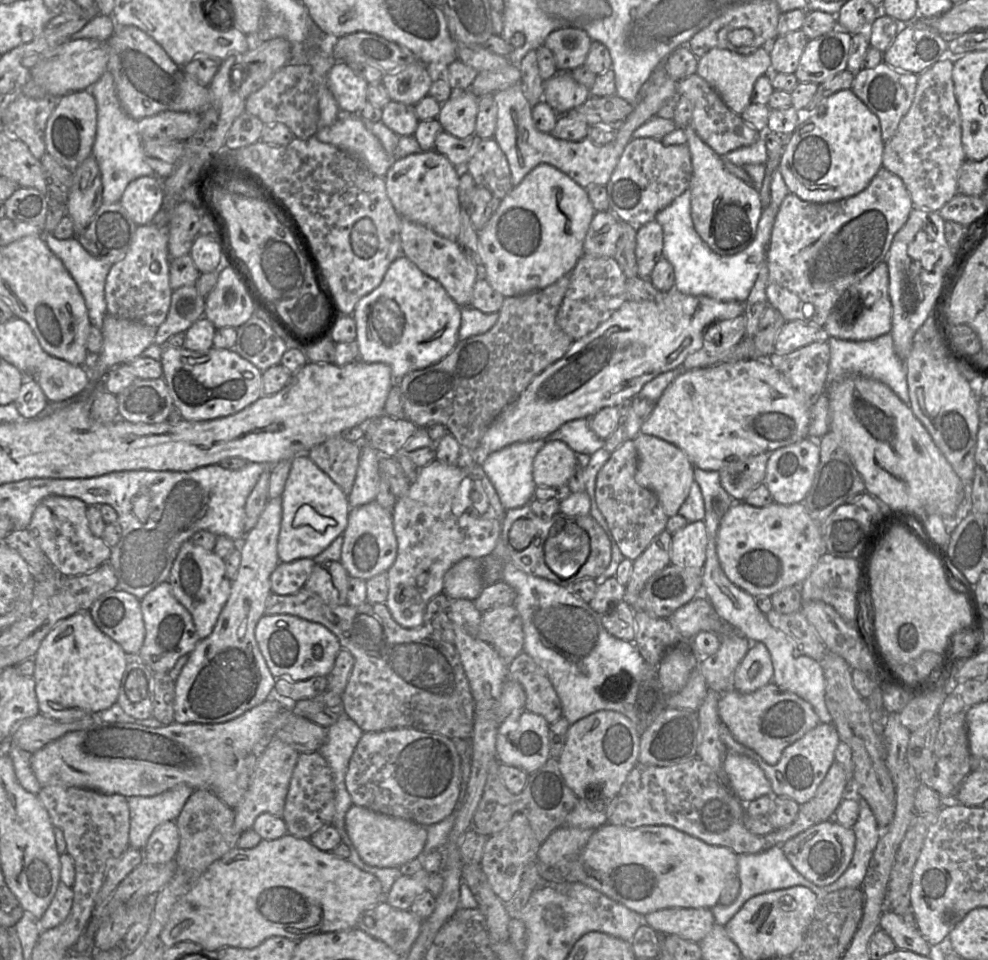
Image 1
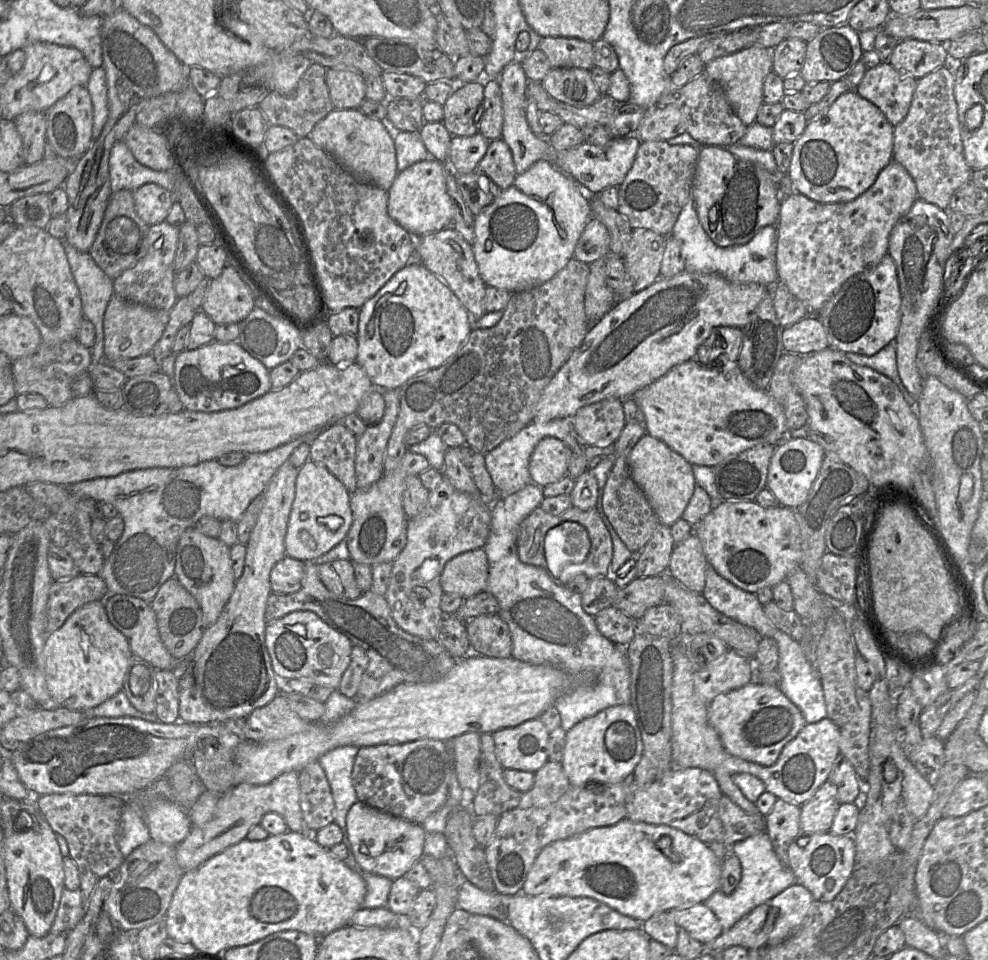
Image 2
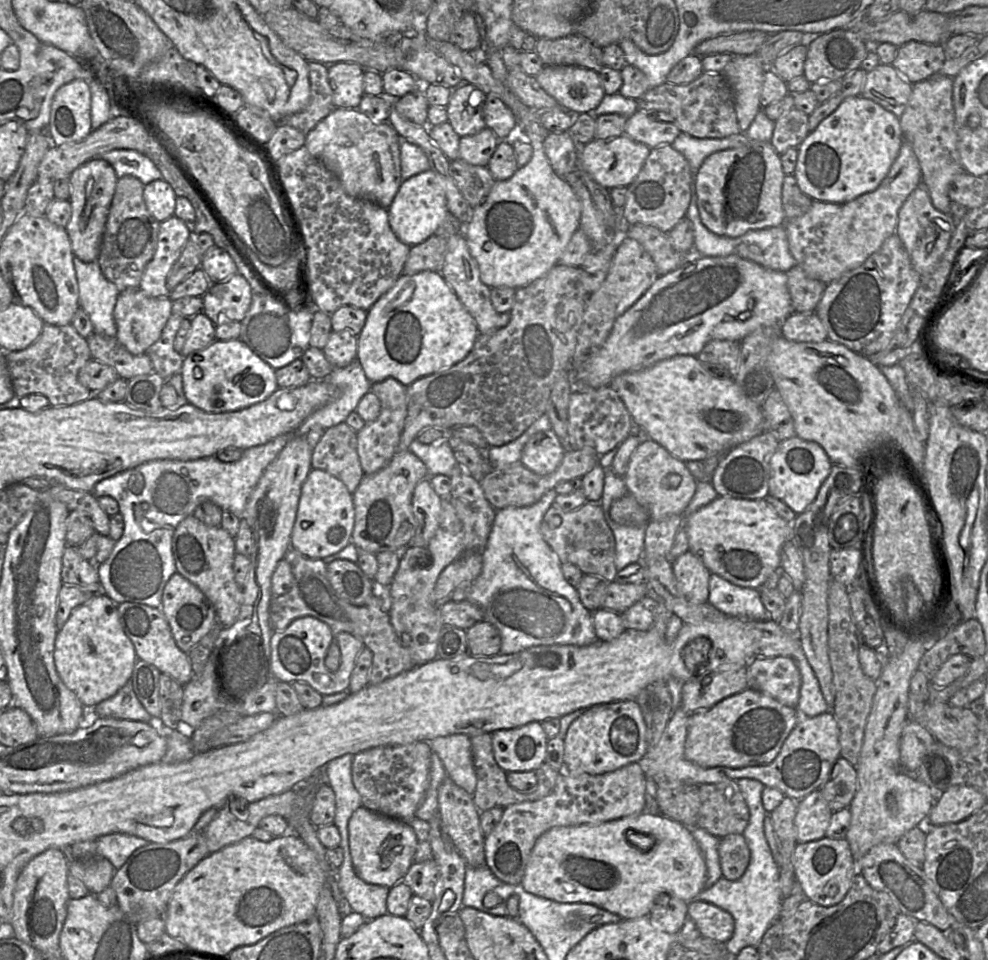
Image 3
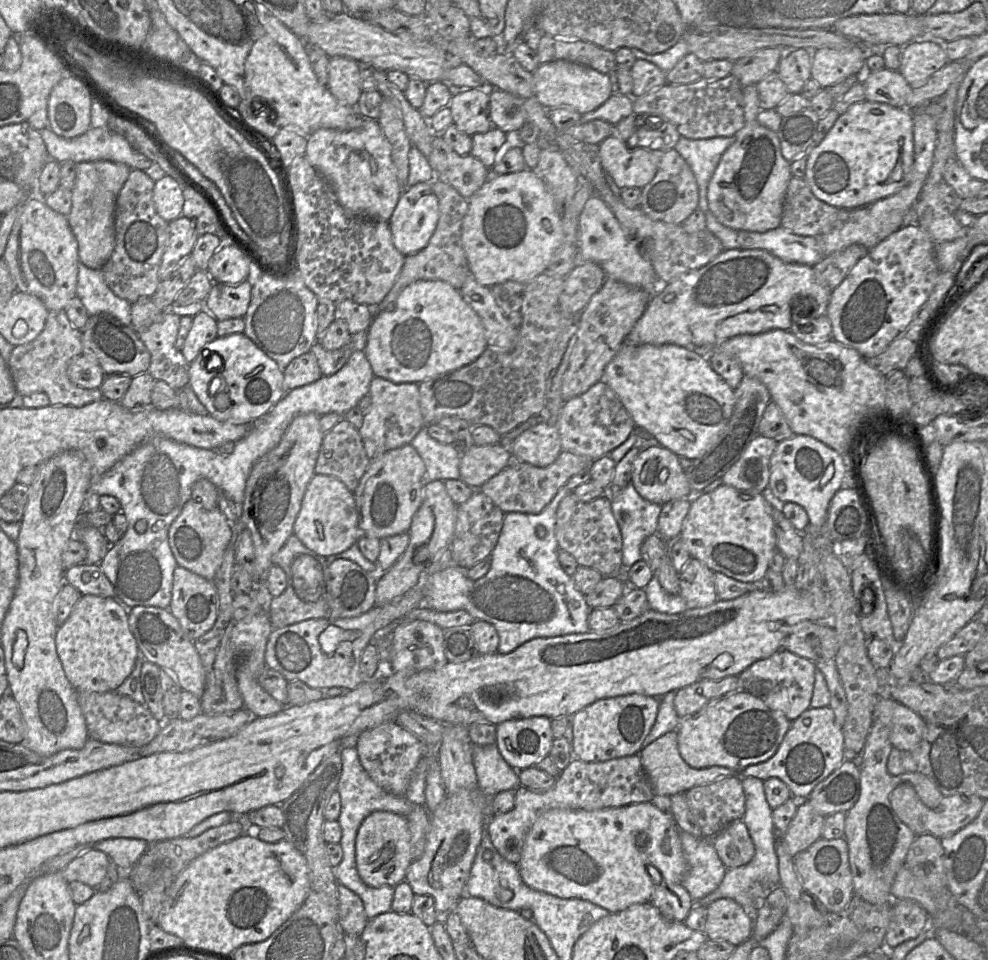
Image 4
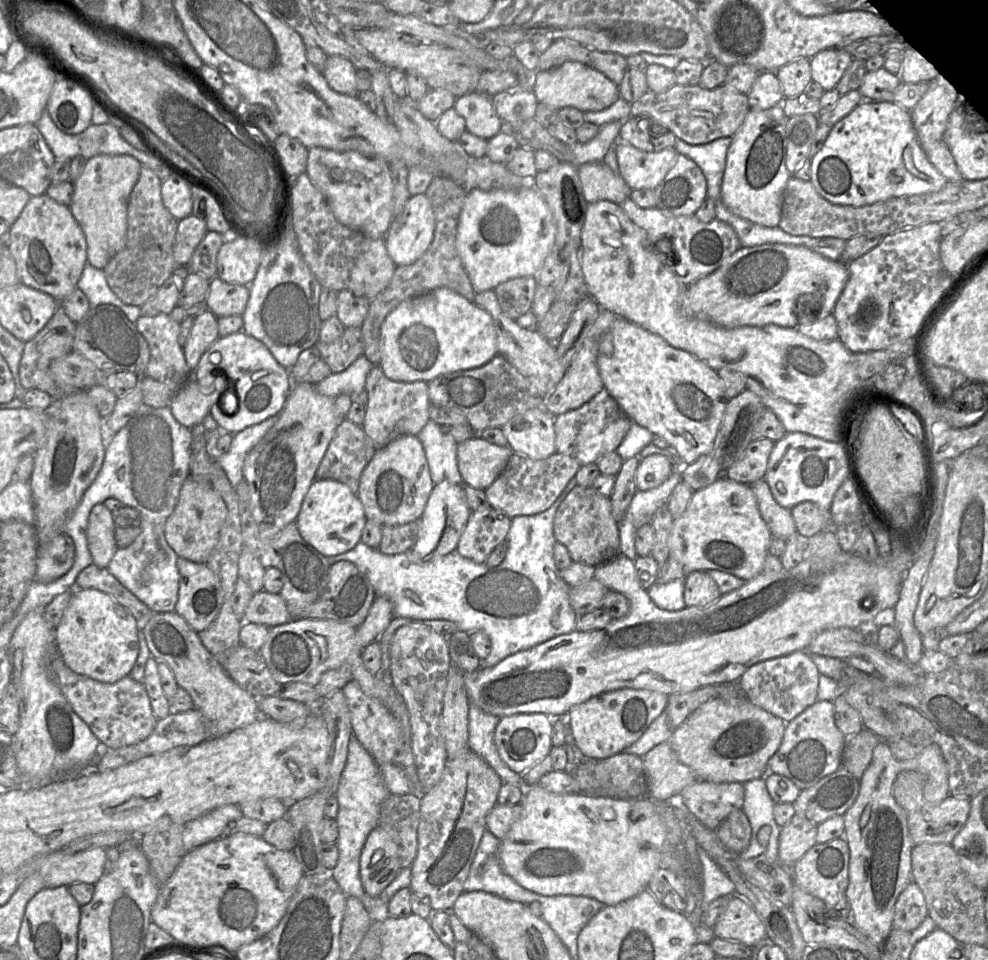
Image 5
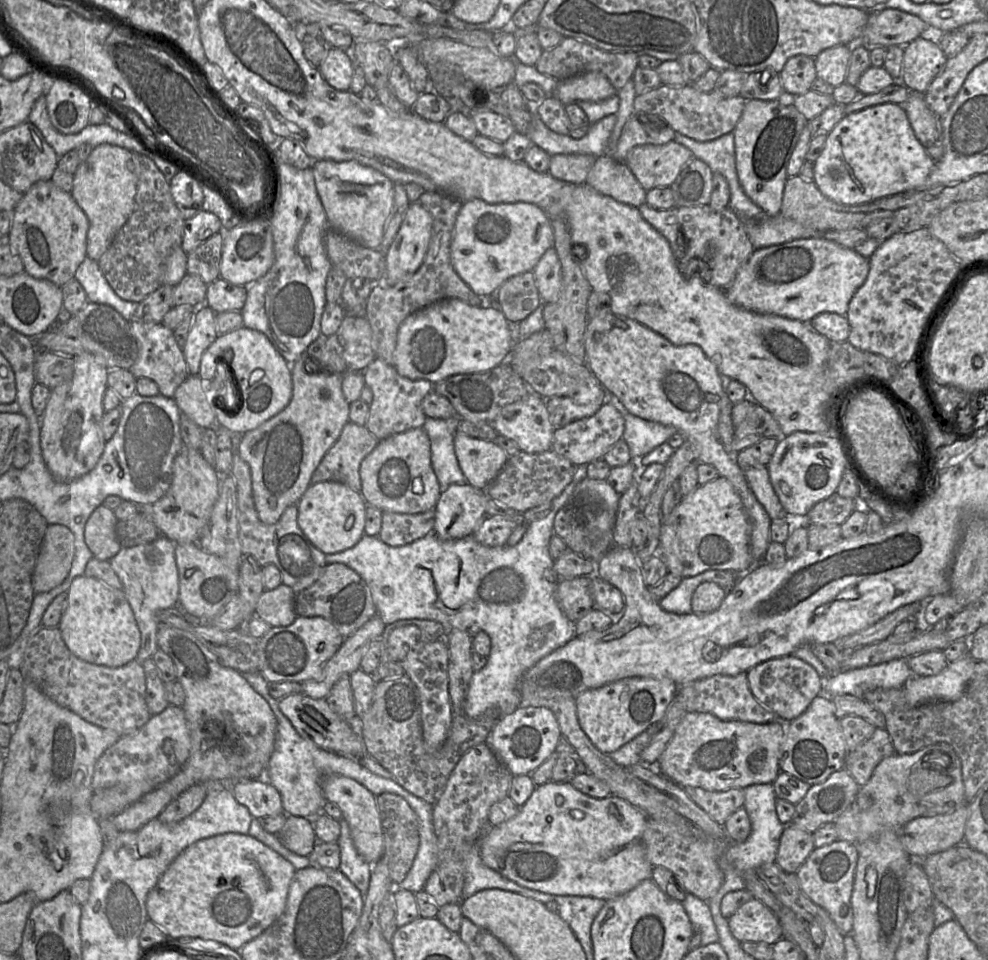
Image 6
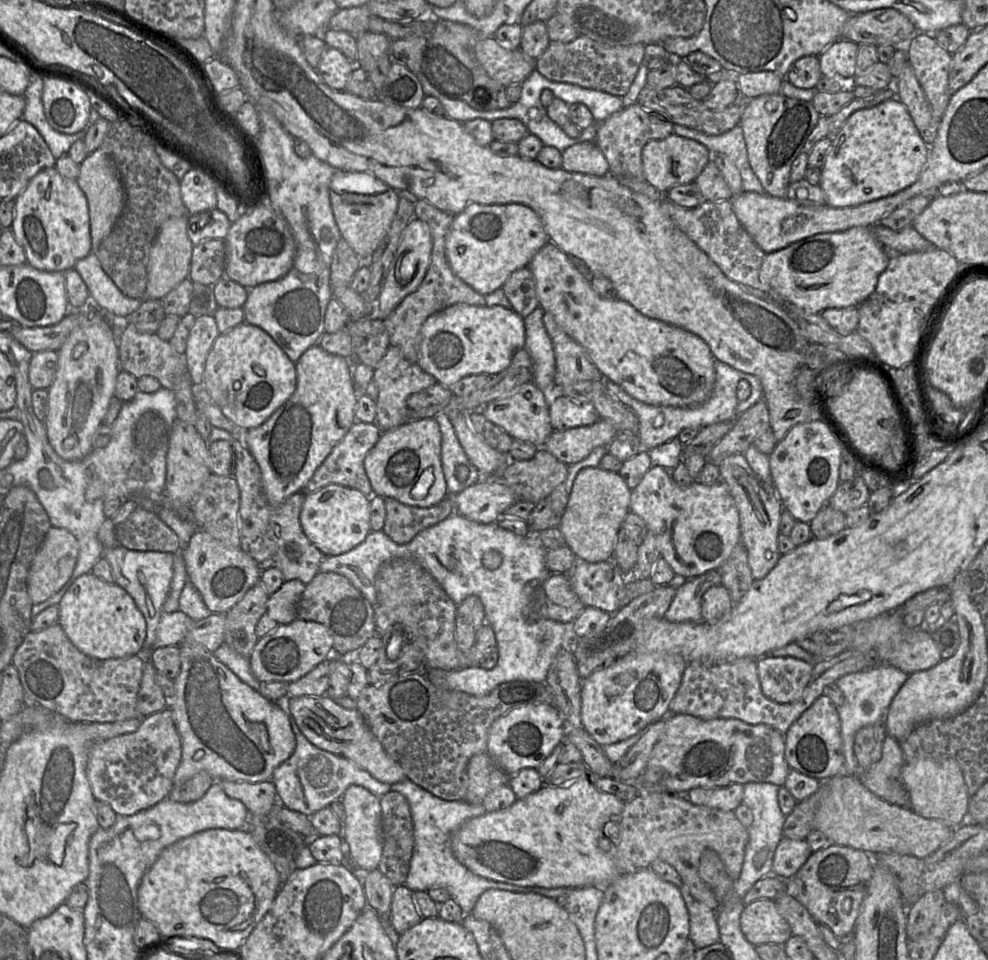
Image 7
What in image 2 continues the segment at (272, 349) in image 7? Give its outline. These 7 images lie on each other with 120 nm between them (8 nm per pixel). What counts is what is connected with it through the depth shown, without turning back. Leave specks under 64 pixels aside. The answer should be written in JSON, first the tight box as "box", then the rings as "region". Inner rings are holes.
{"box":[172,340,271,413],"region":[[[214,340],[197,349],[185,349],[177,354],[172,387],[184,409],[205,413],[218,412],[238,408],[271,391],[269,371],[238,341]]]}

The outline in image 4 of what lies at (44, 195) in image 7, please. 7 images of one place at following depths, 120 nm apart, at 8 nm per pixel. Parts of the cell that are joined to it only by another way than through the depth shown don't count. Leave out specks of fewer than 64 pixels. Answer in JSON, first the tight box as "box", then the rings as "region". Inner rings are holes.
{"box":[2,195,78,311],"region":[[[26,195],[2,256],[18,291],[38,297],[49,311],[64,310],[76,296],[78,243],[67,216],[53,211],[39,195]]]}

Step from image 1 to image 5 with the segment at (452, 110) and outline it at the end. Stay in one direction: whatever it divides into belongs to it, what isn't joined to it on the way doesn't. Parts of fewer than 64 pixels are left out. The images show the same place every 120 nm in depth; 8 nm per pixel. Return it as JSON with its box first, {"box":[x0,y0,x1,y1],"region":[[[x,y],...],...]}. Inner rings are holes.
{"box":[454,91,506,140],"region":[[[479,91],[470,92],[457,97],[454,109],[465,119],[466,131],[483,139],[489,140],[506,128],[494,109],[491,97]]]}

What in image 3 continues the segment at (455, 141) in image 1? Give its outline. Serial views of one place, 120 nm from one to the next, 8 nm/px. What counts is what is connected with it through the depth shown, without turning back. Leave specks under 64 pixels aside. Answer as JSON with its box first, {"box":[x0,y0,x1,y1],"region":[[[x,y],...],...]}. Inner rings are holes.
{"box":[459,128,500,167],"region":[[[484,128],[472,136],[461,137],[459,159],[471,165],[487,167],[499,141],[500,139],[489,128]]]}

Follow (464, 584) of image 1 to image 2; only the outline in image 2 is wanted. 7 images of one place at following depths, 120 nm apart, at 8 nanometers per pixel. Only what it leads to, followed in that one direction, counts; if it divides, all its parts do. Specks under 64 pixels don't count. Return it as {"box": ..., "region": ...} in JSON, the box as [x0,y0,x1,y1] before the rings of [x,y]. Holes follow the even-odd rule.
{"box":[441,549,489,599],"region":[[[484,549],[467,551],[445,564],[441,587],[444,593],[468,599],[486,590],[488,574],[489,565]]]}

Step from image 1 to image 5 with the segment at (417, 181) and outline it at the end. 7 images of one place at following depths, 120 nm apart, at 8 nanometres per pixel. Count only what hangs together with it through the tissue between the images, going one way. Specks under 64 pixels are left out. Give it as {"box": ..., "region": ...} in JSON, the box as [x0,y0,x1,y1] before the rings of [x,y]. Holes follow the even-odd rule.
{"box":[385,194,435,266],"region":[[[424,194],[411,196],[403,210],[394,216],[385,236],[388,255],[396,266],[405,266],[414,263],[429,248],[435,231],[435,217],[431,203]]]}

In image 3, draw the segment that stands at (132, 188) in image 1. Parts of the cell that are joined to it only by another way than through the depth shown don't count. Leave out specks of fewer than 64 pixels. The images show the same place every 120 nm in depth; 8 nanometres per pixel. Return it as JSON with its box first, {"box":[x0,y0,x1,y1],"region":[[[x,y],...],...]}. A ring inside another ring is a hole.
{"box":[144,179,176,222],"region":[[[164,179],[144,185],[144,202],[149,213],[158,222],[163,222],[174,215],[176,197],[173,188]]]}

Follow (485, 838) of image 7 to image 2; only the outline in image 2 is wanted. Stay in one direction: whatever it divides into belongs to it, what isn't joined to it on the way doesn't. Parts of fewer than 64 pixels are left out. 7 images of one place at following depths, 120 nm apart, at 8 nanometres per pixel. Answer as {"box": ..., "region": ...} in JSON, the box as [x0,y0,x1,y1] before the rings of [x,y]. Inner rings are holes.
{"box":[521,819,722,922],"region":[[[624,819],[545,846],[529,870],[521,892],[528,896],[588,897],[644,922],[661,912],[704,903],[720,889],[722,863],[709,845],[679,829]]]}

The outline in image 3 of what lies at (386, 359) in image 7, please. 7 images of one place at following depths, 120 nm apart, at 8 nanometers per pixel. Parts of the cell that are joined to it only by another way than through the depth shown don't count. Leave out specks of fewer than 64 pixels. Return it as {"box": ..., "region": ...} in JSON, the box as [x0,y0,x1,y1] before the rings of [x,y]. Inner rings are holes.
{"box":[357,378,408,475],"region":[[[386,378],[382,382],[373,383],[371,391],[381,402],[381,412],[373,422],[368,422],[357,432],[358,455],[365,475],[376,473],[392,460],[404,429],[408,414],[407,386],[394,378]]]}

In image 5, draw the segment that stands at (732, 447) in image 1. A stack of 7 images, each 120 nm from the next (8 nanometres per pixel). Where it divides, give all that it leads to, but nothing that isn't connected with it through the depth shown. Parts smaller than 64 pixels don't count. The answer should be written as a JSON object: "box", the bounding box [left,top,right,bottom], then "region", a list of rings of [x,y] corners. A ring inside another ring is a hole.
{"box":[597,316,729,464],"region":[[[619,316],[601,339],[597,365],[604,387],[617,401],[632,422],[647,428],[654,437],[666,440],[677,451],[684,464],[695,462],[713,449],[729,398],[725,384],[704,361],[691,353],[669,345],[662,337]]]}

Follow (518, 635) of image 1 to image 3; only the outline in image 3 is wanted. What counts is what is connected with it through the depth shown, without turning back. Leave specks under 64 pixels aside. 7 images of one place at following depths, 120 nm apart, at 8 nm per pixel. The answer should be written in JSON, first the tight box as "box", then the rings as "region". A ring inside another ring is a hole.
{"box":[466,621,501,656],"region":[[[487,621],[474,624],[466,630],[467,642],[472,656],[495,656],[500,654],[501,636],[498,629]]]}

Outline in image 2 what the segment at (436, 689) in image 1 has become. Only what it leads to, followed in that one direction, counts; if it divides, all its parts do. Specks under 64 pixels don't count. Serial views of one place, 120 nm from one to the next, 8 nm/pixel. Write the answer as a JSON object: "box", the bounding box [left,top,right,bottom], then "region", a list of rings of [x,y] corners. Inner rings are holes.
{"box":[265,561,462,704],"region":[[[314,561],[304,563],[304,577],[298,591],[291,594],[270,594],[265,613],[266,622],[275,621],[294,611],[312,611],[330,627],[349,638],[353,646],[363,648],[368,656],[368,664],[354,697],[356,704],[369,701],[401,683],[437,681],[458,660],[462,660],[454,659],[437,638],[426,640],[402,630],[394,621],[385,596],[368,591],[356,599],[339,597],[322,583],[318,565]]]}

